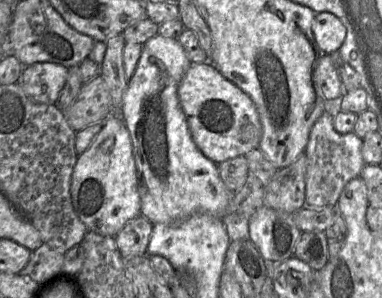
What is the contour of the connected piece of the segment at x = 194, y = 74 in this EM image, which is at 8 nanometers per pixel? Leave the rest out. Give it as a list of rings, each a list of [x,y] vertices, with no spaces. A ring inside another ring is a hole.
[[[212,62],[190,65],[179,85],[178,97],[196,146],[216,165],[245,156],[259,147],[262,126],[253,101],[226,79]]]

